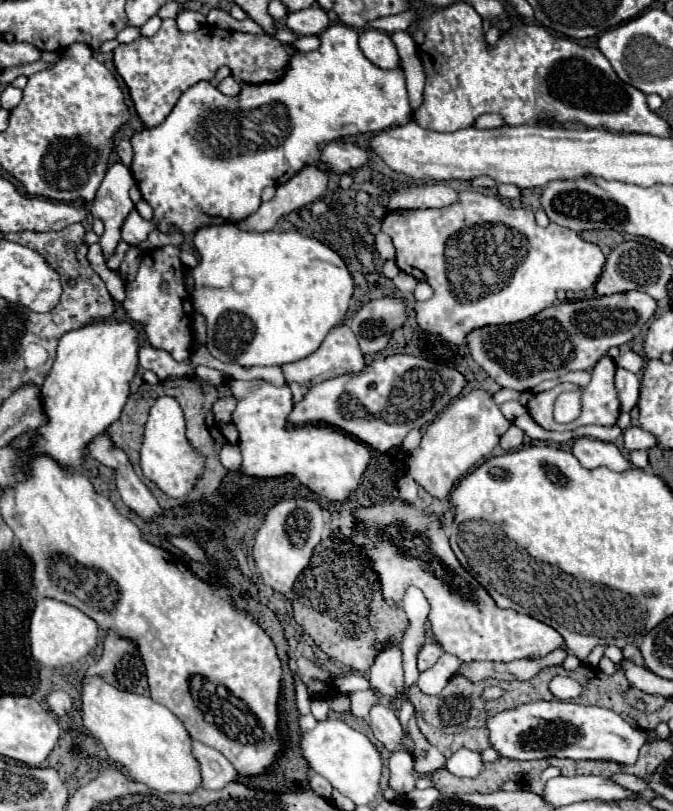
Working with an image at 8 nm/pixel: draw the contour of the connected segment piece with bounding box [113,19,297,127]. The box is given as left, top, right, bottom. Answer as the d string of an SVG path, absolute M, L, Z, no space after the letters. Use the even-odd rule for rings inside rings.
M163 19L161 29L153 37L139 37L133 43L115 49L115 67L131 91L131 99L145 127L159 125L177 99L195 83L211 81L219 67L227 65L237 83L273 83L281 79L289 59L297 53L289 43L281 43L269 35L253 35L239 31L225 31L213 25L191 33L179 31L175 19Z

